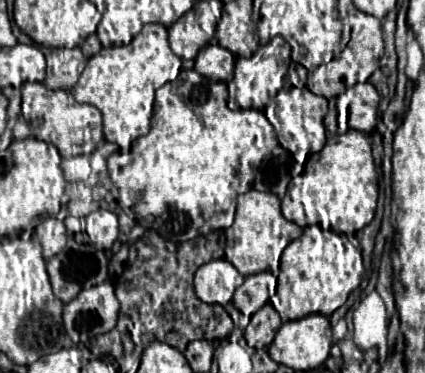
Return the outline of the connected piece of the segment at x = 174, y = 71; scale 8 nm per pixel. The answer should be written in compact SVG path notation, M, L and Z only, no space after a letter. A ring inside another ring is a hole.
M146 24L140 34L132 40L128 46L120 48L102 48L96 56L92 56L78 80L78 84L72 88L72 94L78 102L86 102L96 106L104 116L104 138L108 142L114 142L120 146L122 152L130 150L130 144L148 134L150 130L150 118L152 118L152 104L154 104L154 92L178 78L182 69L182 60L170 50L168 46L168 32L162 24Z

